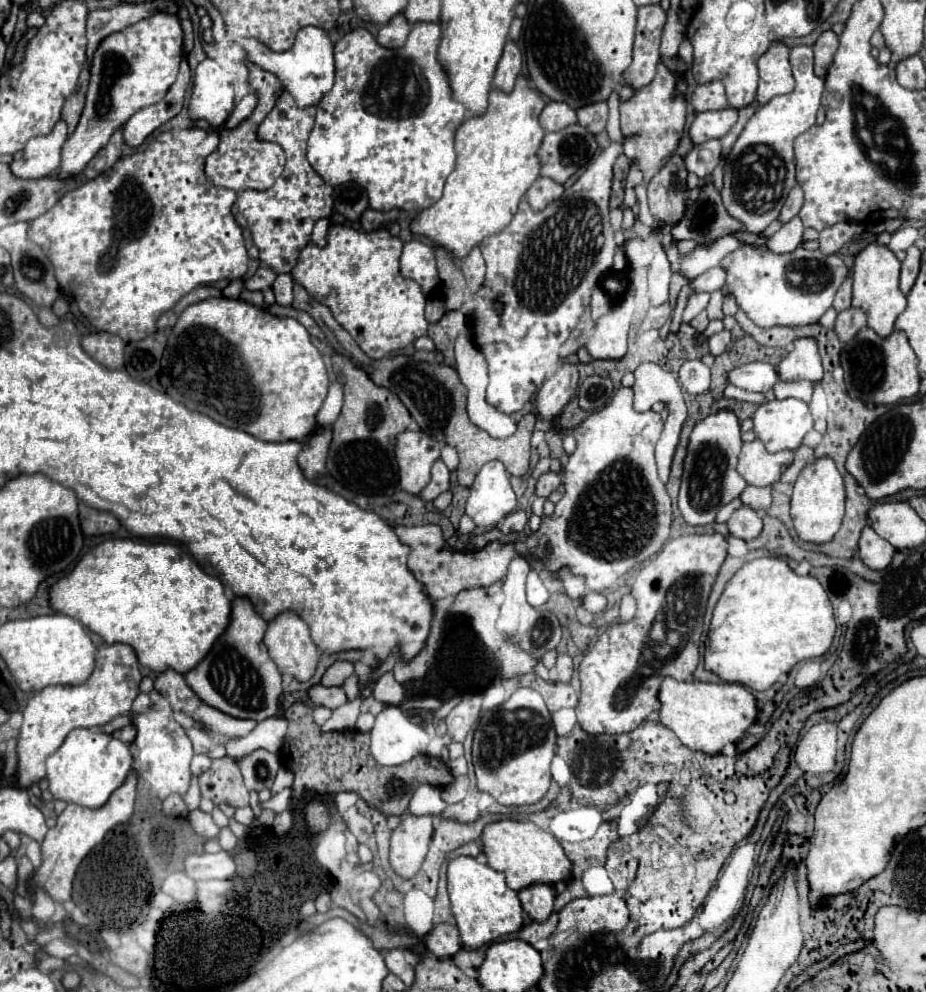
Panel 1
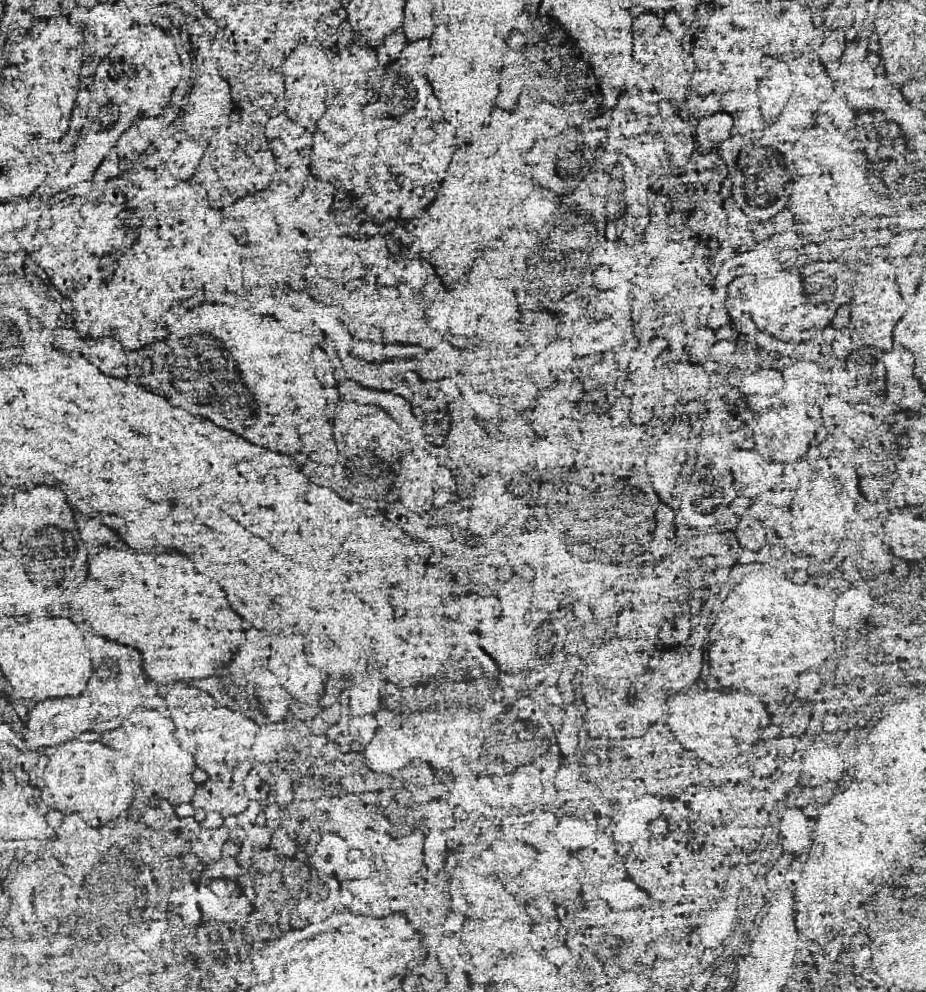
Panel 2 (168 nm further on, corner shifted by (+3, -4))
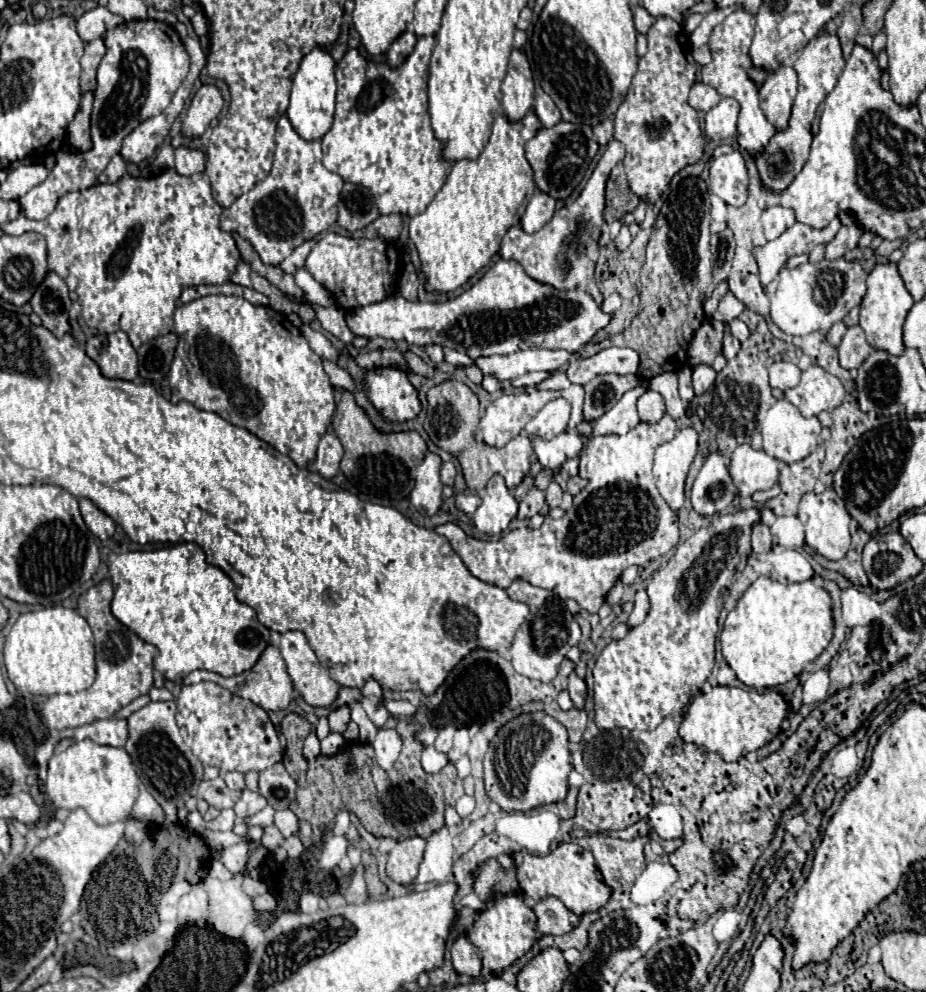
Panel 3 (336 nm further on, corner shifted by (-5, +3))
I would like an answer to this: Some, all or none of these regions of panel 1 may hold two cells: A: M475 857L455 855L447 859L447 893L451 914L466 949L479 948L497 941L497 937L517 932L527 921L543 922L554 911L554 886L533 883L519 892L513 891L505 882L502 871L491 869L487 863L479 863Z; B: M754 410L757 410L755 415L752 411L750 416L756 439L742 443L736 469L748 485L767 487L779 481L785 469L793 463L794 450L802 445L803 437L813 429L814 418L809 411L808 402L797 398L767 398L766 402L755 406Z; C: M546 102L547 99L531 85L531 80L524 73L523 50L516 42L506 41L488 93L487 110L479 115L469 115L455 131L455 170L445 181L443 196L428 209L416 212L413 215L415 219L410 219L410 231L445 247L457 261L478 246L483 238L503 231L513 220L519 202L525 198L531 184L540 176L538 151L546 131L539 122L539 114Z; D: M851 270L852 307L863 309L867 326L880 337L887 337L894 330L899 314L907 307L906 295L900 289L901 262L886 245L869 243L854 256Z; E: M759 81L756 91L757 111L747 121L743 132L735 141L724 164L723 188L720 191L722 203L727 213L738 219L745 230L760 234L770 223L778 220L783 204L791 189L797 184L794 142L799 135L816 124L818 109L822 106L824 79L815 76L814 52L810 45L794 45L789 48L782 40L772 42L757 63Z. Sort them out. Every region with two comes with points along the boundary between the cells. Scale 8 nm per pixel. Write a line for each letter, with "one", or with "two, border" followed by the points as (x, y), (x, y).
A: two, border (517, 892), (516, 895), (525, 919)
B: two, border (756, 439), (770, 452), (784, 449), (793, 450)
C: two, border (523, 73), (520, 73), (514, 80), (509, 92), (499, 88), (492, 88)
D: one
E: two, border (790, 48), (788, 61), (794, 87), (787, 93), (778, 94), (759, 104)

